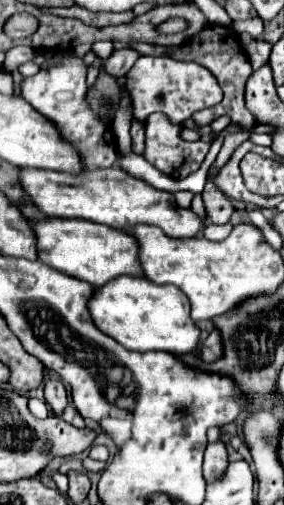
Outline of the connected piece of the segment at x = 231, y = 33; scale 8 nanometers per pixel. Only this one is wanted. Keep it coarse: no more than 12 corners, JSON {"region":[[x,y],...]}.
{"region":[[209,24],[173,58],[203,64],[225,98],[193,114],[209,126],[223,114],[255,124],[243,102],[251,70],[233,28]]}

